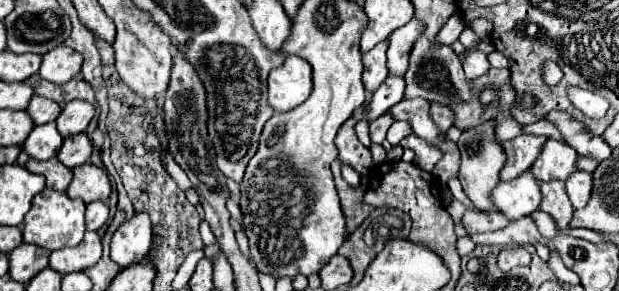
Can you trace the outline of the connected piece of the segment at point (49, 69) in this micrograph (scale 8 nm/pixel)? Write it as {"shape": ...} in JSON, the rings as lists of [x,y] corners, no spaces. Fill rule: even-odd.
{"shape":[[[56,47],[50,53],[46,53],[42,57],[42,65],[40,65],[40,77],[50,81],[50,83],[66,83],[70,81],[82,67],[82,55],[70,47]]]}

